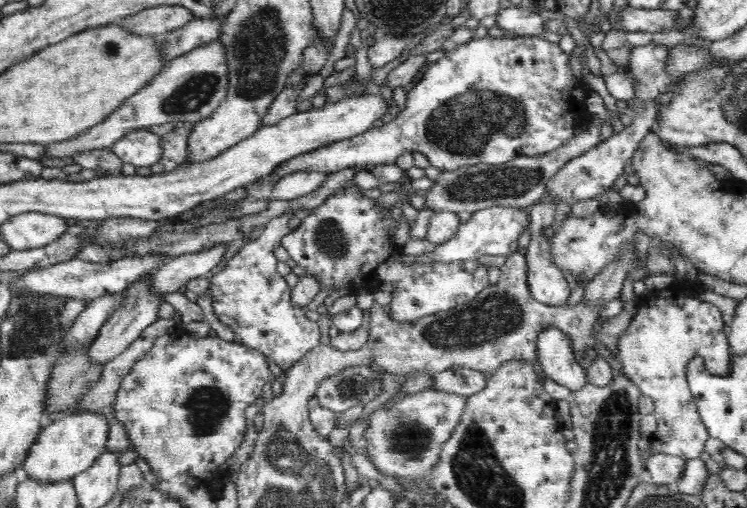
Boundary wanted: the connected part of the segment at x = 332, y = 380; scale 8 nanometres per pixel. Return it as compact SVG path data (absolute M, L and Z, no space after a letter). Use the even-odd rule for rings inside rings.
M360 364L358 366L348 366L346 370L342 372L334 372L330 374L328 378L324 378L317 388L317 398L320 405L326 409L332 410L332 412L340 413L346 409L352 409L357 404L366 405L370 401L374 400L376 396L381 394L380 391L380 377L382 373L375 373L370 367L370 364Z

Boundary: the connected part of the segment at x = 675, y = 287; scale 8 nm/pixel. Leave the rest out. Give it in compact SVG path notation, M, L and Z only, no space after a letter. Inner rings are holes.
M674 281L666 289L642 297L638 301L637 314L617 339L622 372L640 389L642 396L653 401L653 414L657 420L657 430L651 436L650 448L646 452L640 451L642 470L638 474L638 483L650 481L649 470L645 466L653 454L695 459L705 451L706 441L710 437L689 389L686 366L690 358L703 357L706 368L723 377L730 372L731 352L720 310L698 296L687 294L700 287L692 281L681 284Z

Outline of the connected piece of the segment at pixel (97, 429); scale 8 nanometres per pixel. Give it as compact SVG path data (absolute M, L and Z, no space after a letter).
M102 413L71 414L62 420L45 424L37 433L36 442L30 446L22 469L30 480L38 484L61 484L72 481L77 474L83 473L106 451L108 440L108 421Z

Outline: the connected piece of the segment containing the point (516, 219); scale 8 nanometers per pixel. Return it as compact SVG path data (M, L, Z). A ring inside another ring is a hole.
M492 207L478 212L473 212L471 217L459 226L456 234L452 238L449 238L444 244L439 244L438 248L432 252L431 265L442 265L450 267L453 264L460 262L477 261L480 256L484 254L492 256L511 255L511 253L518 252L518 238L523 231L528 228L529 218L525 208L512 208L512 207Z

